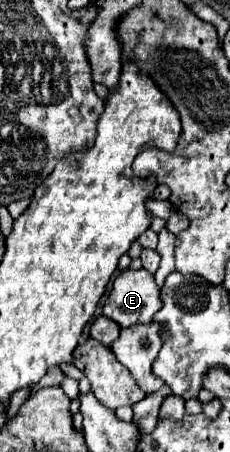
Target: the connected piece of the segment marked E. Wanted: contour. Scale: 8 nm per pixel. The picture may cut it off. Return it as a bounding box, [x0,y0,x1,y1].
[104,268,162,328]

